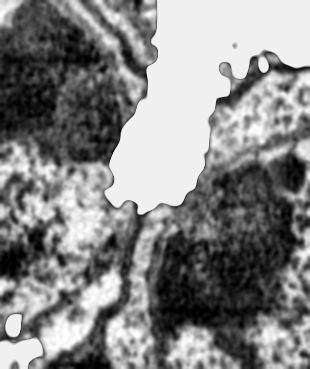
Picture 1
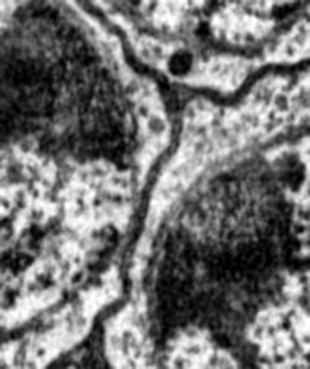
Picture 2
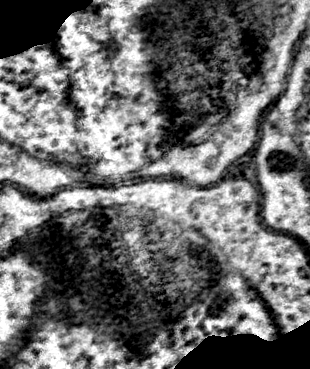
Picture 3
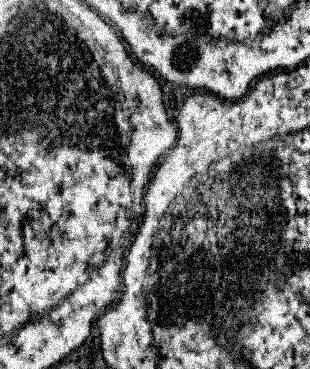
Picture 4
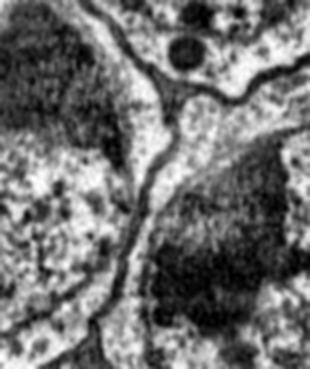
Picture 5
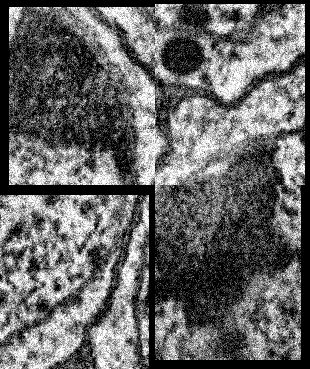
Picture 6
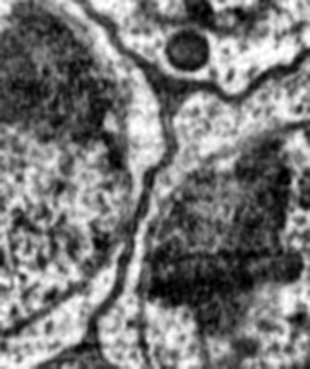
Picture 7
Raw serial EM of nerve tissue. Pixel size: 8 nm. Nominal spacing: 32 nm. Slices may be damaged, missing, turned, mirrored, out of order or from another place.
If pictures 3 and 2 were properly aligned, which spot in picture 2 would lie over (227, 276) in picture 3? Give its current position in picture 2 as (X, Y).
(267, 153)

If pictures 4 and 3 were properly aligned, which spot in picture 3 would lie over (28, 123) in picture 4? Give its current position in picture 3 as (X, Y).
(163, 44)

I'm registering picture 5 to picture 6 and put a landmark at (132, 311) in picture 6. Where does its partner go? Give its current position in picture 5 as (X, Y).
(138, 301)

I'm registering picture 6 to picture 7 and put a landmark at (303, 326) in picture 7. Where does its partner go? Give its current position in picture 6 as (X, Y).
(293, 317)

